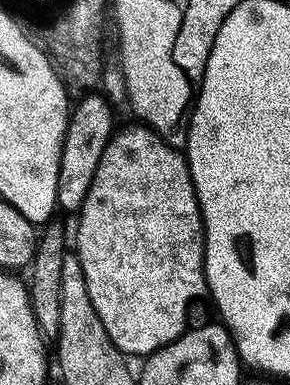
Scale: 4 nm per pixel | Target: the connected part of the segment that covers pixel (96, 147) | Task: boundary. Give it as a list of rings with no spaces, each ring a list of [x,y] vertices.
[[[81,96],[68,119],[62,163],[58,171],[58,206],[72,215],[79,214],[80,208],[86,203],[90,187],[94,187],[94,175],[98,175],[98,163],[102,163],[102,155],[106,155],[106,147],[118,129],[111,103],[104,97],[96,96]]]

